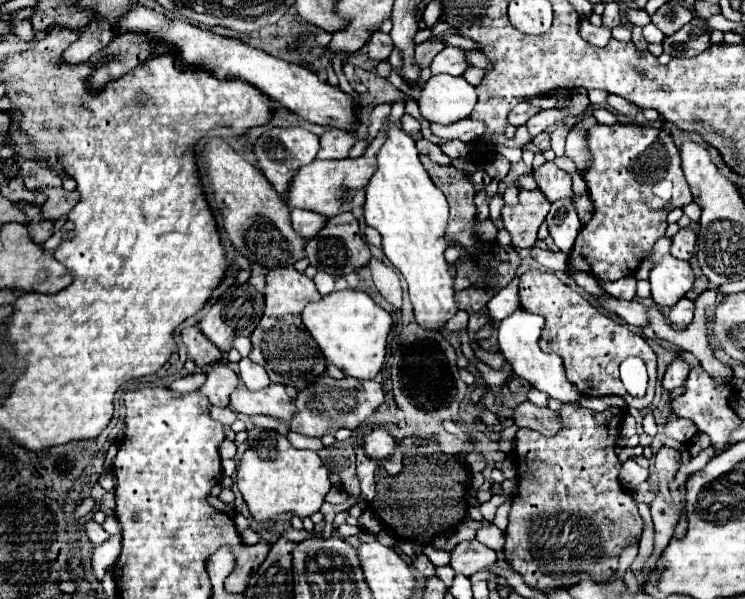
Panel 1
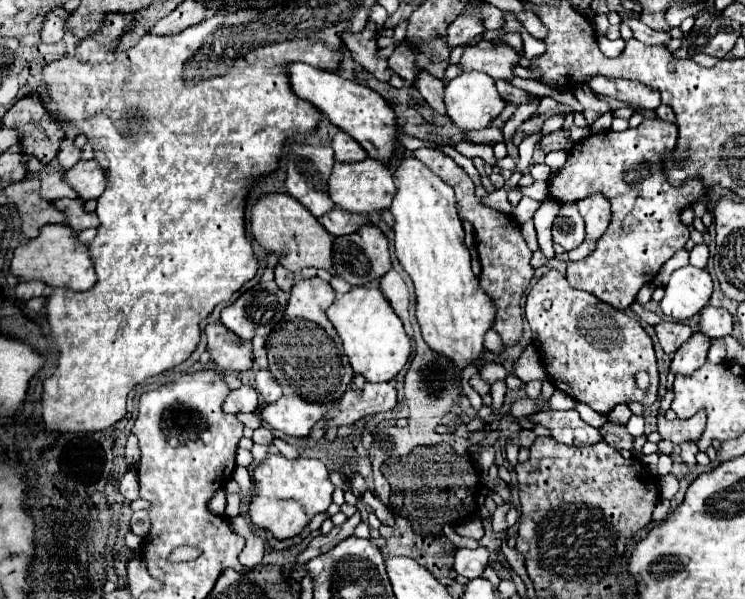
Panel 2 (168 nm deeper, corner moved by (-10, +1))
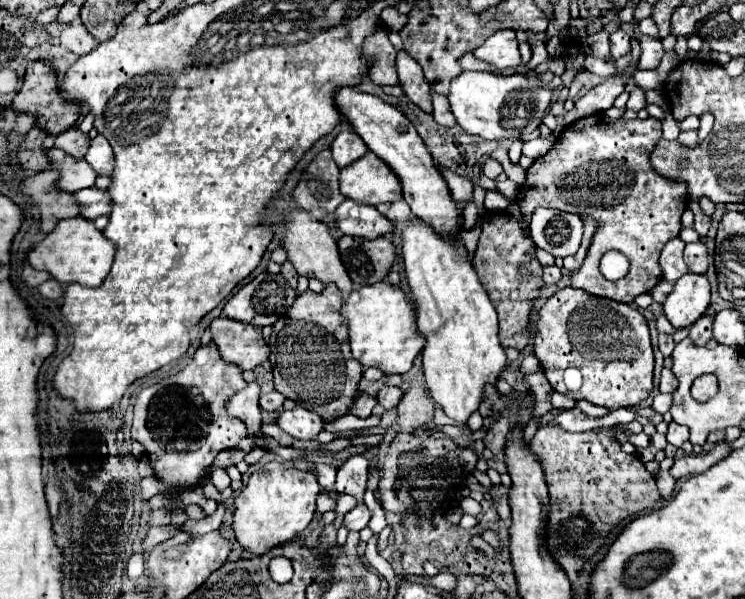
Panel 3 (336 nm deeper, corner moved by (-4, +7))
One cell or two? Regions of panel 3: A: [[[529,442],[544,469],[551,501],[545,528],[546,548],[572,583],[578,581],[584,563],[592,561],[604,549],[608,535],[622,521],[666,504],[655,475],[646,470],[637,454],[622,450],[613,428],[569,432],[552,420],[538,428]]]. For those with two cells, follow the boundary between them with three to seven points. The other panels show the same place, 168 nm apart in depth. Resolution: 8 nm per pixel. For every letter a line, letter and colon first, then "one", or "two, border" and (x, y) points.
A: one

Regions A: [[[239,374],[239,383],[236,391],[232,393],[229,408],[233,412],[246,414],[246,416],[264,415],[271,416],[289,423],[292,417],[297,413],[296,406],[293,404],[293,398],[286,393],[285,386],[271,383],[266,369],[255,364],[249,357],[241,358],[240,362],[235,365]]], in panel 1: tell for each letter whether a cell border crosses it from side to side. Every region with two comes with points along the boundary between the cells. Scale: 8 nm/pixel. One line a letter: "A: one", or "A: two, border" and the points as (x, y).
A: two, border (240, 379), (248, 389), (253, 390), (261, 389), (270, 383)

